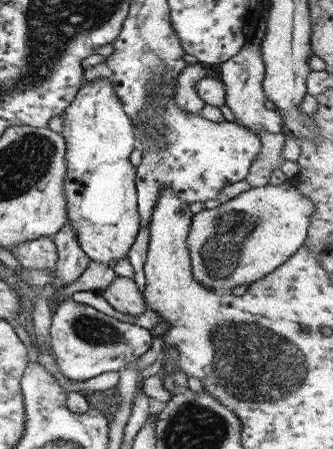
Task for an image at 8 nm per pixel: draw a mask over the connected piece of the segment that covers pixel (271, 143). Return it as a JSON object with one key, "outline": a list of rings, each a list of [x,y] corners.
{"outline":[[[260,132],[260,151],[252,160],[245,179],[251,187],[264,186],[269,182],[270,173],[283,163],[282,144],[284,135],[282,133],[268,134]]]}

